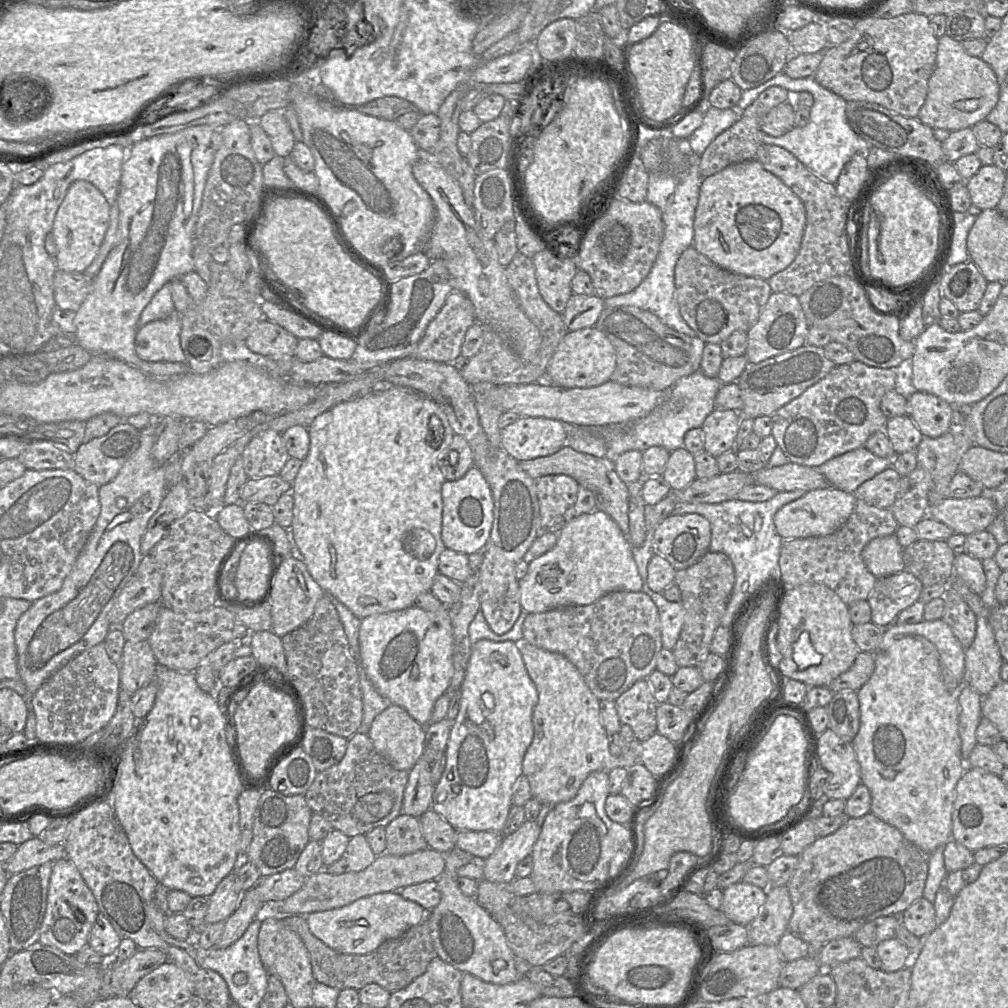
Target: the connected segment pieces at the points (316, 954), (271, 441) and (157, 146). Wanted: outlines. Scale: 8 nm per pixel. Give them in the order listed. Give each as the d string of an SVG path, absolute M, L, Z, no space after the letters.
M281 916L281 921L302 939L310 955L316 982L338 990L359 991L368 984L377 984L393 993L407 987L427 970L434 958L438 957L426 918L400 937L384 942L375 951L366 955L342 954L332 950L310 932L306 916Z
M274 430L258 433L242 453L244 470L249 478L279 475L289 457L282 434Z
M198 125L172 134L156 135L133 144L122 164L120 188L118 241L108 254L92 289L75 312L76 342L95 356L109 356L136 367L147 376L167 379L189 371L187 363L146 362L135 352L135 337L140 315L154 294L166 283L194 271L192 251L194 230L202 204L206 180L215 154L221 144L223 126Z

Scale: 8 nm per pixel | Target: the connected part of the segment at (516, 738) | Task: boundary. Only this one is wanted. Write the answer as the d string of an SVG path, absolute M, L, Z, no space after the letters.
M486 639L471 646L460 691L460 709L451 727L446 765L434 787L431 808L457 831L503 833L514 787L523 775L522 762L534 736L532 714L538 692L517 645Z

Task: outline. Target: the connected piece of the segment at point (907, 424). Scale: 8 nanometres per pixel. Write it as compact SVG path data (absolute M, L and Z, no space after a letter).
M909 415L890 418L885 425L885 432L892 444L895 454L916 451L922 433Z

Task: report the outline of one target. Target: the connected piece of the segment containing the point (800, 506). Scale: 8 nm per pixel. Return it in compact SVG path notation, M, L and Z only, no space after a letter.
M834 487L808 491L801 498L779 509L774 515L774 524L784 540L827 536L845 524L856 503L857 498L853 493Z

